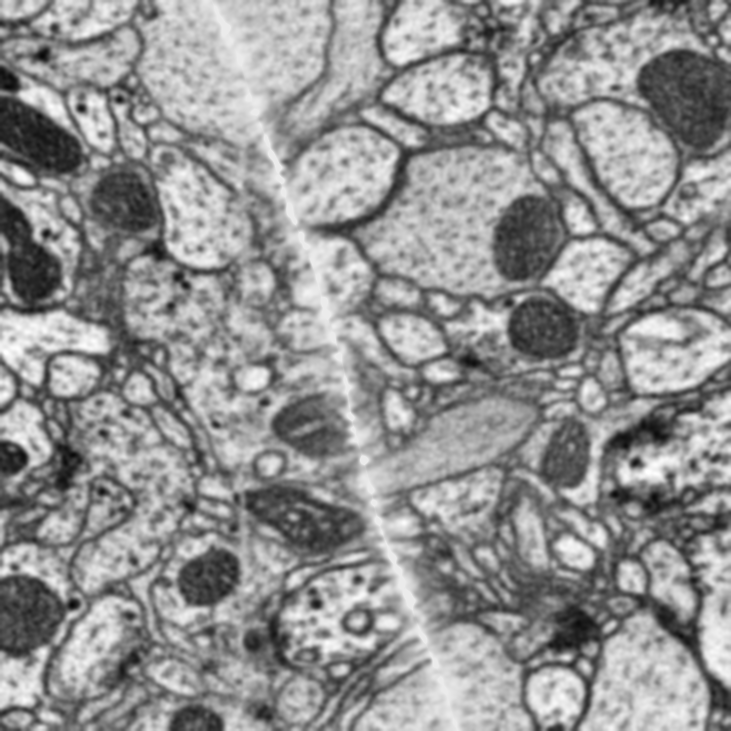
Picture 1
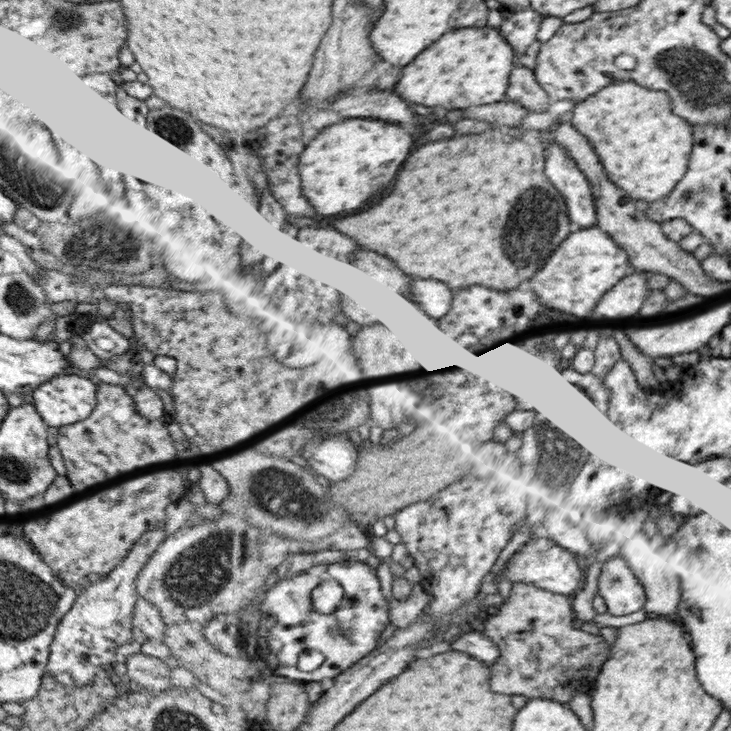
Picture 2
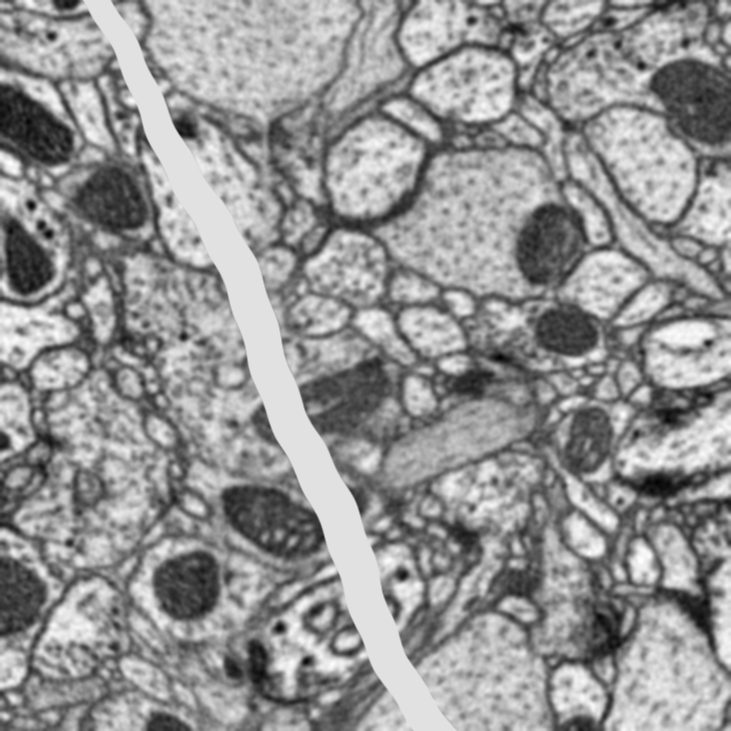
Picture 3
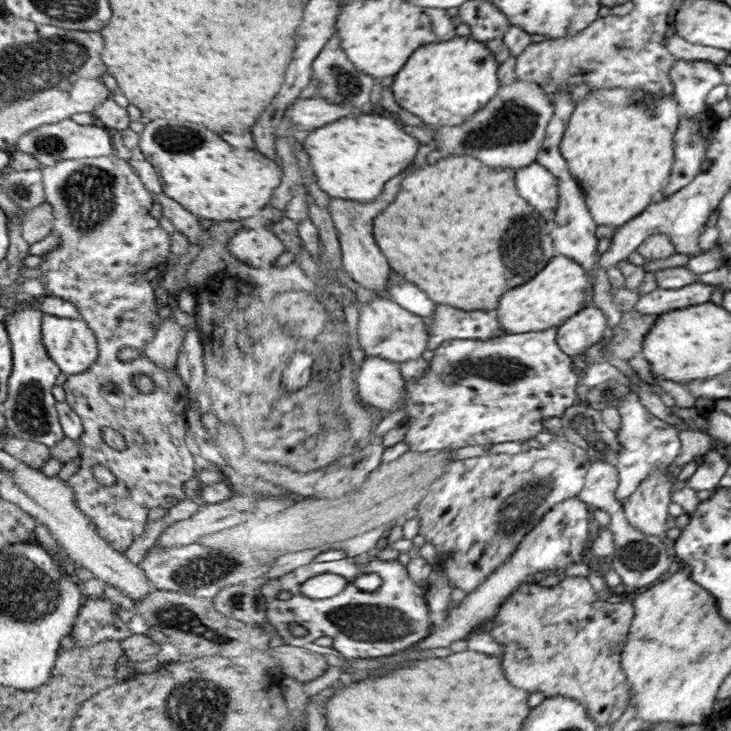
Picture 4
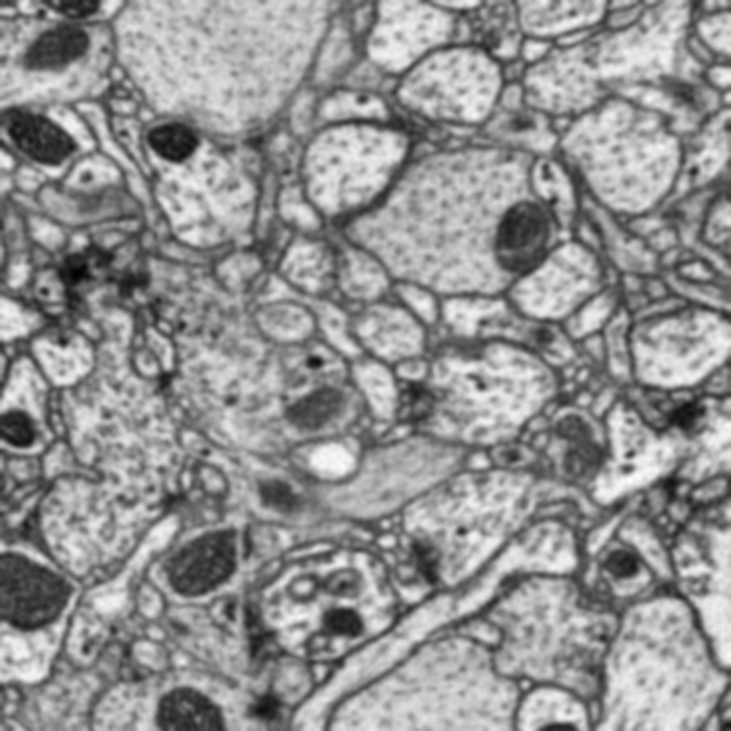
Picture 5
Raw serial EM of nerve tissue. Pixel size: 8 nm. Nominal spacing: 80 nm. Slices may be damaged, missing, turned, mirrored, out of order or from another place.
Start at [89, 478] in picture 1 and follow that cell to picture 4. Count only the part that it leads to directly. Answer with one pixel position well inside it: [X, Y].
[109, 253]

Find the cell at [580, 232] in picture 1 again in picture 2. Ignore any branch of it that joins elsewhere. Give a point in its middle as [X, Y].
[562, 169]

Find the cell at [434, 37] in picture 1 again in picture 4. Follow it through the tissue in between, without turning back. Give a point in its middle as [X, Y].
[381, 32]

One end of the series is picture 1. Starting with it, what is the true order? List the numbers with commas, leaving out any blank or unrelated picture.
1, 3, 2, 5, 4

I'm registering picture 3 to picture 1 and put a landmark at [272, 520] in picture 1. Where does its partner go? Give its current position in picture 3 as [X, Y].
[249, 531]

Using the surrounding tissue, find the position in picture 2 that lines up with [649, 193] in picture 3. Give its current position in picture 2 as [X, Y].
[641, 171]

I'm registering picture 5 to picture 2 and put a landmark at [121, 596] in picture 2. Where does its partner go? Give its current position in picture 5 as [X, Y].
[130, 589]

